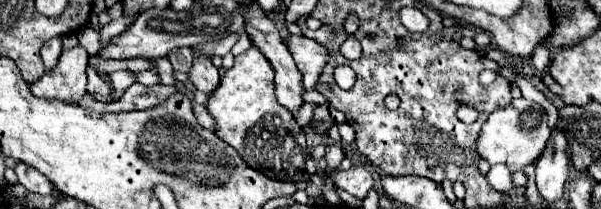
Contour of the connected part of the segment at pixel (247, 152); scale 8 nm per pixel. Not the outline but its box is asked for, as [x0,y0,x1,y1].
[207,45,309,183]

